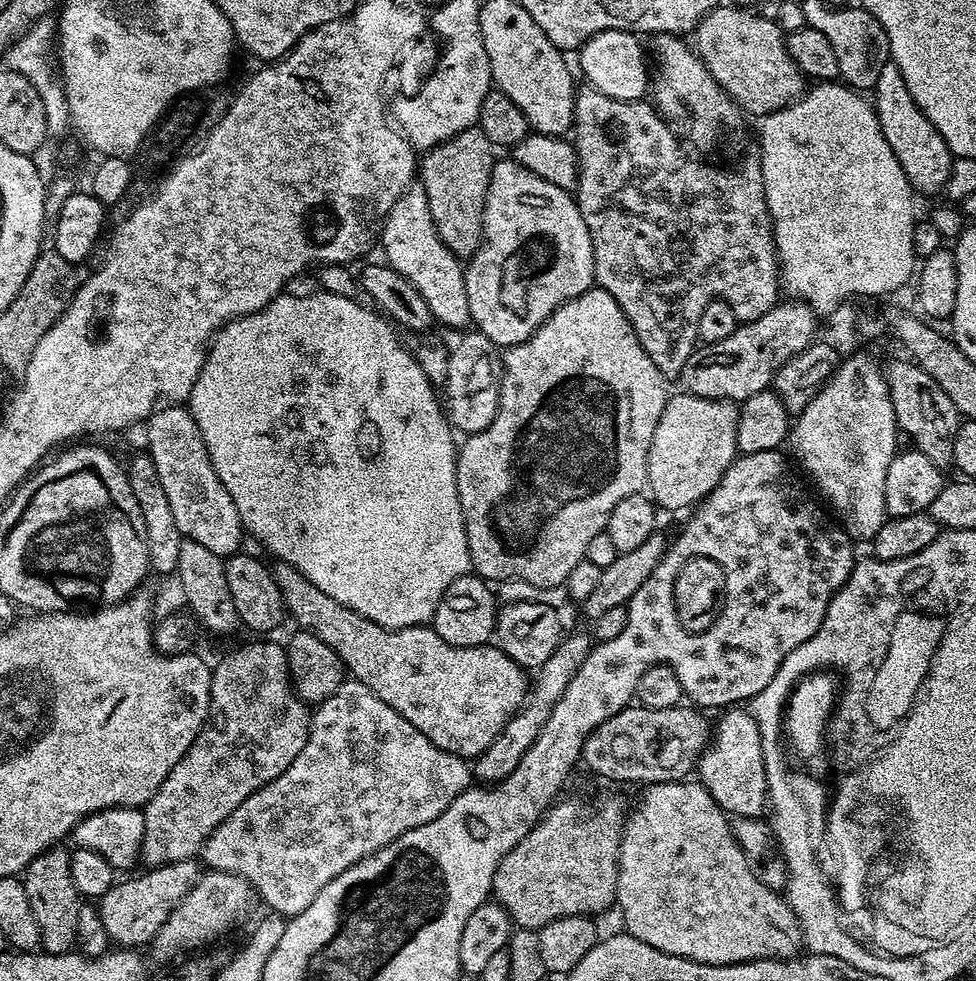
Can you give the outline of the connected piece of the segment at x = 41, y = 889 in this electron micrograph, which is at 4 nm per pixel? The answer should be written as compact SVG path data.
M57 846L38 854L38 858L24 869L22 879L30 910L34 910L34 922L38 922L40 927L40 948L48 954L73 951L77 947L78 910L82 897L70 878L69 849Z

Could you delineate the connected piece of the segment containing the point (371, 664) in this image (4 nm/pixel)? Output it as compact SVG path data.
M276 562L271 569L274 582L278 582L278 590L282 590L287 615L291 619L293 616L303 631L322 638L322 642L326 642L326 646L338 654L340 663L350 673L351 679L382 698L386 706L406 718L410 726L417 727L438 750L461 758L478 757L488 749L490 742L494 742L494 738L498 738L510 717L524 707L530 691L529 677L524 677L527 676L525 669L498 646L450 646L450 642L442 642L442 638L438 638L433 628L422 624L409 628L383 628L370 618L334 602L330 594L322 594L318 586L311 584L298 569L289 564Z

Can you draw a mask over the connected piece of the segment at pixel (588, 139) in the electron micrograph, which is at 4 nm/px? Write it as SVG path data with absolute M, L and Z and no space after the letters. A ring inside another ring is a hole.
M591 86L576 88L576 105L572 107L572 119L574 121L574 147L576 149L576 186L574 189L574 199L580 208L582 218L586 222L586 230L590 230L590 242L594 250L594 277L595 283L618 306L622 306L622 314L630 322L638 342L642 342L642 350L658 366L658 370L666 378L679 377L680 372L686 366L690 354L697 347L698 318L702 318L702 310L712 300L721 300L734 310L737 321L747 322L754 318L762 318L770 309L778 303L781 295L782 285L780 283L780 265L776 258L776 243L772 237L772 219L768 213L768 203L766 202L766 190L764 189L764 175L760 169L759 155L748 156L736 169L731 172L728 168L711 168L708 164L699 164L696 160L691 160L686 153L680 149L680 140L672 133L672 128L648 105L644 100L615 100L602 90Z

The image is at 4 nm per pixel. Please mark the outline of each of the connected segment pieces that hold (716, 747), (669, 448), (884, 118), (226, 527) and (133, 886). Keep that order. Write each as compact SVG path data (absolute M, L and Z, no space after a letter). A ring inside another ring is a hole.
M732 706L723 713L720 721L715 721L714 735L704 750L698 765L698 780L707 788L708 793L714 798L714 802L725 813L736 818L756 818L761 815L760 811L768 804L768 774L769 769L764 767L762 758L762 742L758 734L758 726L754 722L751 711L743 707Z
M691 394L669 395L662 418L654 426L648 454L647 491L657 509L691 509L704 499L738 455L736 427L740 413L731 400L711 400Z
M889 62L882 66L882 74L878 74L874 95L876 95L876 100L874 99L876 117L882 134L890 146L890 150L894 150L913 189L917 193L943 193L946 178L950 178L954 157L946 146L942 134L938 134L934 122L930 122L930 118L926 118L926 114L922 114L922 110L918 106L918 102L914 102L910 90L906 90L906 78L902 78L902 70L898 70L896 64Z
M160 406L148 417L148 448L158 479L162 482L162 490L166 490L166 498L170 501L170 511L174 513L174 522L178 522L181 536L198 542L198 546L206 546L206 550L214 550L214 554L225 558L235 556L241 551L240 539L246 536L246 529L240 523L240 515L234 506L234 498L222 486L218 474L212 468L210 454L206 450L198 426L194 422L191 411L184 406Z
M191 859L152 866L147 869L145 876L136 876L121 884L120 881L113 883L111 890L98 900L102 926L105 927L109 941L124 950L139 949L139 944L151 945L166 918L170 918L170 914L180 905L184 895L194 887L201 875L201 865L196 863L195 859Z

